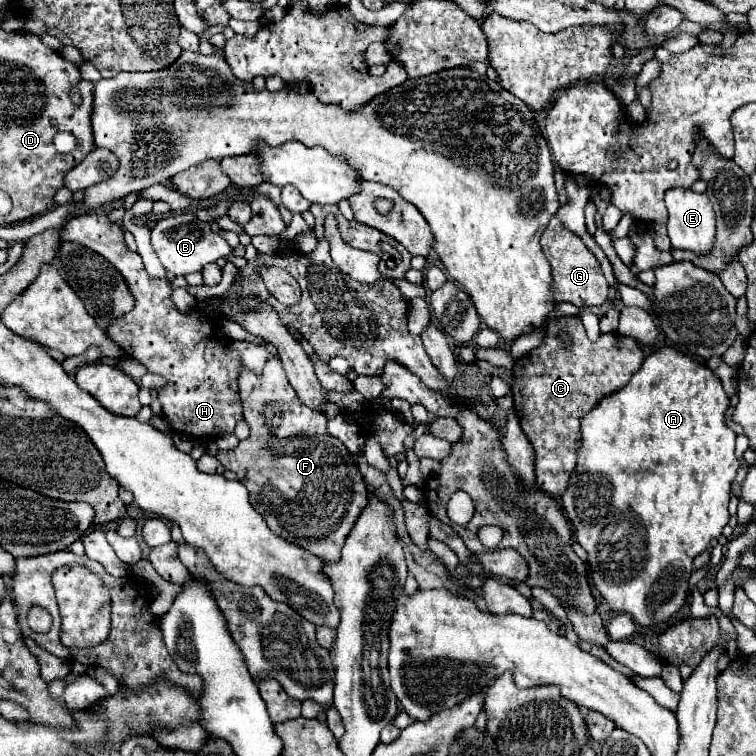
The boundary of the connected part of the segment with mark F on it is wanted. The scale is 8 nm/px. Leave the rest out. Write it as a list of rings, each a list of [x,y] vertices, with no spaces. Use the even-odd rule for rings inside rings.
[[[275,356],[261,376],[243,370],[239,392],[251,436],[235,450],[219,452],[219,462],[239,476],[249,490],[251,506],[277,536],[325,562],[337,562],[347,534],[367,506],[367,488],[355,460],[337,438],[329,436],[325,414],[309,410],[293,394]]]

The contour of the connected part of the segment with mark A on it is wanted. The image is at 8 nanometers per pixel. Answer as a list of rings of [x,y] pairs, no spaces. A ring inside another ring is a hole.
[[[657,348],[645,358],[641,370],[633,374],[633,378],[625,388],[621,388],[617,394],[603,398],[581,420],[581,446],[577,450],[577,466],[571,472],[567,490],[561,494],[561,508],[565,510],[565,516],[569,518],[569,524],[575,530],[575,540],[587,552],[587,564],[591,572],[589,578],[597,586],[599,594],[607,600],[613,612],[629,614],[641,628],[657,628],[659,624],[669,622],[687,604],[689,576],[693,572],[695,556],[707,550],[711,540],[719,538],[723,526],[727,526],[729,522],[729,510],[727,510],[731,500],[729,488],[731,482],[735,480],[739,462],[735,458],[735,432],[723,420],[727,406],[729,406],[729,398],[721,386],[721,380],[707,366],[701,366],[693,358],[677,352],[675,348]]]

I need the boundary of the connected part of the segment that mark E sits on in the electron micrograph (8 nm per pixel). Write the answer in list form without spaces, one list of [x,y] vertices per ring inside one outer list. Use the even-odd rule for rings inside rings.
[[[671,188],[665,192],[665,206],[669,210],[667,232],[669,232],[673,248],[705,254],[705,250],[713,246],[713,234],[715,234],[715,212],[709,198],[689,188]]]

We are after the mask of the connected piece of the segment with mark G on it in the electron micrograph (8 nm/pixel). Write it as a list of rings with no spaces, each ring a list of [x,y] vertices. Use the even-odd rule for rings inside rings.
[[[553,216],[549,226],[545,228],[541,236],[541,246],[543,246],[545,258],[553,268],[553,296],[557,302],[571,302],[579,308],[601,306],[603,302],[607,302],[609,286],[605,282],[605,276],[601,272],[597,258],[587,250],[587,246],[581,242],[579,236],[575,236],[573,232],[561,226],[557,216]]]

